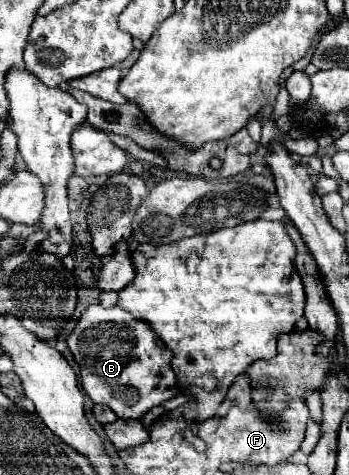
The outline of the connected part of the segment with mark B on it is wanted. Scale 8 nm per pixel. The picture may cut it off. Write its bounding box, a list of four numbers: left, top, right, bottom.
[67,303,183,419]

